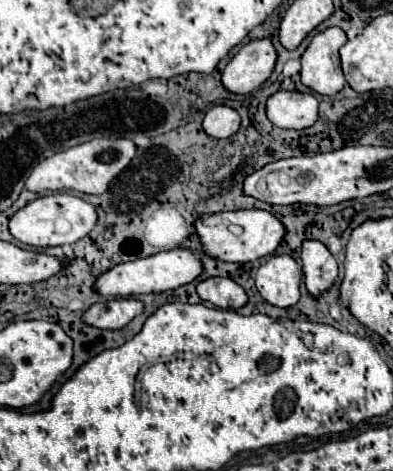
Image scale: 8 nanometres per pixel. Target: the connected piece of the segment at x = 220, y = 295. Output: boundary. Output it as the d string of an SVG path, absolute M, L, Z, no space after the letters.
M223 277L201 281L197 285L197 293L203 301L211 303L217 309L239 309L249 301L243 287L239 287L233 279L223 279Z

